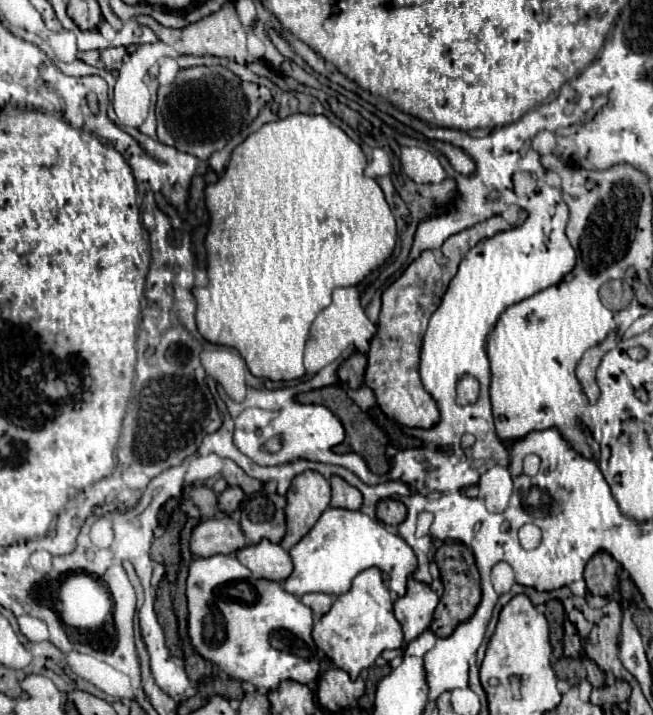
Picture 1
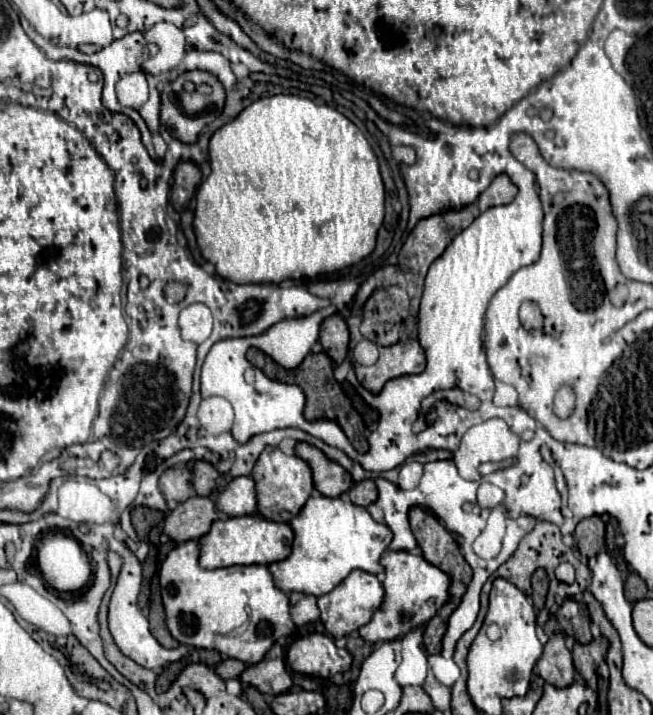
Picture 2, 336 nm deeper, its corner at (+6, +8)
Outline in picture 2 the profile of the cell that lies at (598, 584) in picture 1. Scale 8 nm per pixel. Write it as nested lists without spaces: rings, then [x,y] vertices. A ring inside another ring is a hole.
[[[591,516],[585,518],[577,524],[577,530],[573,534],[573,538],[577,540],[577,548],[581,552],[581,556],[591,558],[595,556],[605,540],[605,524],[599,516]]]

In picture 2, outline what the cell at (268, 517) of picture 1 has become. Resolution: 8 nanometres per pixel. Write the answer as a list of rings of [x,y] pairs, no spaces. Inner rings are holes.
[[[237,476],[233,478],[215,500],[217,510],[221,510],[225,516],[245,516],[253,514],[257,508],[257,496],[255,496],[255,484],[249,476]]]

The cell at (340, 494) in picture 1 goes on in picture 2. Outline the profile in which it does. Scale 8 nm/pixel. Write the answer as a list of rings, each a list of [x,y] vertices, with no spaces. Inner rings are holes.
[[[297,442],[295,456],[303,458],[309,464],[313,472],[313,484],[323,496],[339,496],[351,488],[353,480],[349,472],[345,472],[345,468],[339,464],[333,464],[319,448],[307,442]]]

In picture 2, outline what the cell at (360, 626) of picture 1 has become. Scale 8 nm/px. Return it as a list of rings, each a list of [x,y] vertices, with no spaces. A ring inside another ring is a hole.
[[[353,570],[339,586],[335,586],[331,592],[323,594],[317,598],[319,610],[321,610],[321,620],[325,624],[325,630],[333,638],[341,638],[347,632],[353,632],[361,628],[361,624],[367,624],[373,616],[373,612],[379,608],[383,600],[383,586],[379,578],[375,578],[369,572],[363,570]]]

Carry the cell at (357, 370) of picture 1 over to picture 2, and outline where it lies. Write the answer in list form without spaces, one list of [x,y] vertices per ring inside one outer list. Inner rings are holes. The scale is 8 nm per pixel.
[[[331,314],[329,318],[323,320],[321,332],[319,332],[319,342],[325,350],[325,354],[335,362],[341,364],[347,356],[349,350],[349,330],[345,320],[339,314]]]

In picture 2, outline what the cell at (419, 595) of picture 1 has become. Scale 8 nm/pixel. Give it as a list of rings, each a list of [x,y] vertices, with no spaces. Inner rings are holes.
[[[385,550],[379,562],[385,568],[385,580],[383,580],[385,598],[383,604],[375,610],[373,618],[359,628],[361,638],[371,644],[399,640],[407,632],[423,628],[437,614],[437,610],[445,602],[449,602],[449,584],[451,584],[449,576],[435,564],[427,562],[421,554],[411,554],[405,550]],[[429,598],[437,598],[435,606],[427,606]]]

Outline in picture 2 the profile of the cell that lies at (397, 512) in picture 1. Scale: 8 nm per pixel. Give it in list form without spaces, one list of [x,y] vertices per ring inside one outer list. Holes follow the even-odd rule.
[[[361,480],[355,482],[349,490],[349,500],[357,506],[369,506],[377,500],[377,486],[373,480]]]

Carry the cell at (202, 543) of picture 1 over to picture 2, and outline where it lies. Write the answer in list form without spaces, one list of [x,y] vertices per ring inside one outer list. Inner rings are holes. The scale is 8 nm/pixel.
[[[191,496],[167,514],[163,532],[175,542],[199,540],[209,532],[213,520],[217,520],[217,508],[213,500],[207,496]]]

